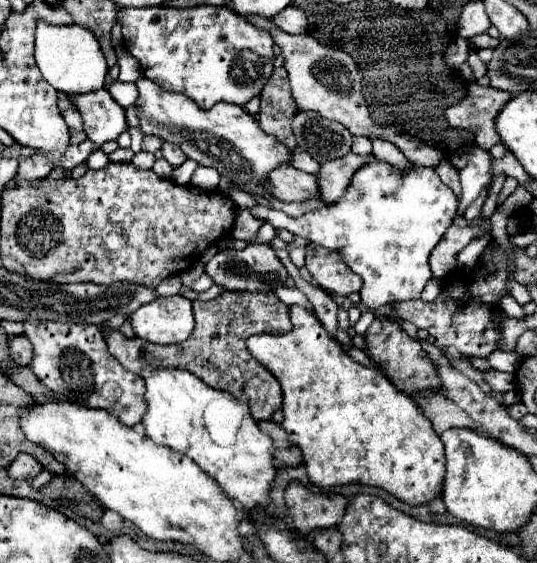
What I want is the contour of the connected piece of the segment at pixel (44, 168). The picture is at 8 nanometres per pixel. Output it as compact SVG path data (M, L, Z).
M34 153L34 155L20 161L18 175L24 177L26 181L36 181L36 179L48 177L52 169L54 169L54 165L44 153Z

